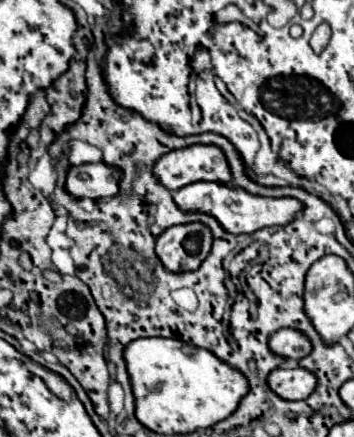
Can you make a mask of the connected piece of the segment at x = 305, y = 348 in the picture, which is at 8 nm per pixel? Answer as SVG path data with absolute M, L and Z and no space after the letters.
M280 329L280 331L276 331L270 337L268 347L278 357L300 361L302 357L306 357L310 353L312 345L310 345L310 341L300 331L296 331L296 329Z

